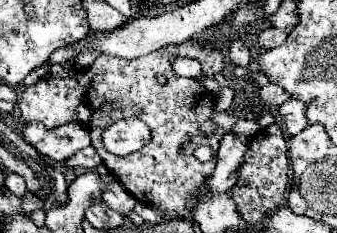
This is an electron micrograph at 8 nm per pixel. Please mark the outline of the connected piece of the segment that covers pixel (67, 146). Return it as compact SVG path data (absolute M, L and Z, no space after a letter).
M28 123L22 135L32 147L36 147L38 153L54 161L64 161L90 145L88 129L80 127L78 123L68 123L58 129L46 129L40 123Z

